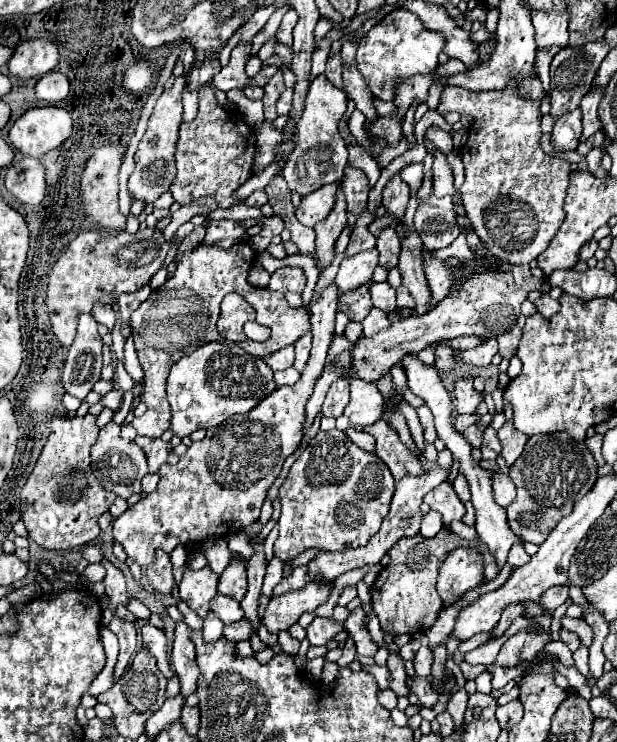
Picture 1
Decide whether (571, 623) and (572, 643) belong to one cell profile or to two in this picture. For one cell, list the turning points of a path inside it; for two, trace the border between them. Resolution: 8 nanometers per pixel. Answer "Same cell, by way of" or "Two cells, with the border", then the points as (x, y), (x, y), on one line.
Two cells, with the border (563, 628), (571, 632), (575, 632), (580, 637), (580, 639), (582, 639), (582, 644)

